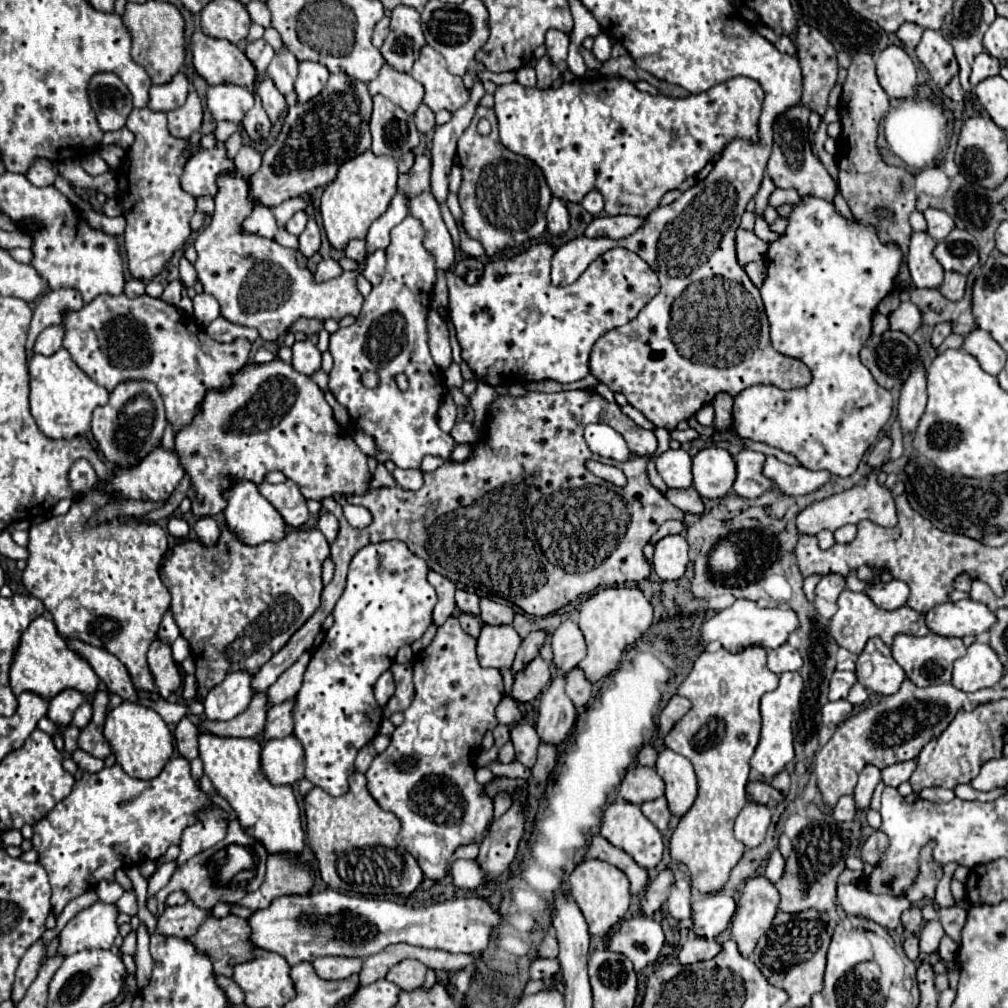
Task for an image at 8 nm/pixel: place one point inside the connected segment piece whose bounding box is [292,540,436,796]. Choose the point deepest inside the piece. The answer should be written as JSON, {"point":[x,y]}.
{"point":[387,603]}

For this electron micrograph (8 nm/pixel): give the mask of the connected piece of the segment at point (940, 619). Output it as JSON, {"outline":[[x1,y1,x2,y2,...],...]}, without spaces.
{"outline":[[964,598,958,602,944,602,940,606,934,606,924,616,924,620,930,632,938,636,964,638,988,632,996,622,996,616,984,604]]}

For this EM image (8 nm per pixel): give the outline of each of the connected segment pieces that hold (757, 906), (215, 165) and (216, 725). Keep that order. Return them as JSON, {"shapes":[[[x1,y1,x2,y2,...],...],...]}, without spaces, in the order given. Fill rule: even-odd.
{"shapes":[[[764,876,750,878,740,894,740,904,732,918,732,940,738,944,738,952,748,958,758,938,768,930,776,912,780,896,774,884]],[[214,146,210,150,200,150,184,166,182,172,182,190,200,196,216,196,218,184,216,178,222,174,234,176,234,160,226,156,224,146]],[[258,692,256,698,252,698,252,706,244,710,244,714,238,714,232,720,202,720,200,726,204,730,212,730,212,734,224,734,224,736,236,736,236,738,254,738,264,730,266,724,266,704,268,704,268,692]]]}

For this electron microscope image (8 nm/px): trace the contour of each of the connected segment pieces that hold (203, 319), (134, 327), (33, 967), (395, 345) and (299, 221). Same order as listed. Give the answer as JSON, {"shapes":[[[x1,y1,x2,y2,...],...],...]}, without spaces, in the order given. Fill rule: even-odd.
{"shapes":[[[204,292,196,294,192,298,192,302,194,302,194,318,202,328,206,328,212,320,216,320,220,316,220,306,218,306,216,298,212,298,210,294,204,294]],[[102,294,94,298,94,304,84,304,76,312,64,312,62,326,64,348,72,360,108,392,128,380,154,382,164,400,166,420,172,424,174,434,194,420,210,390,226,390,234,384,234,376,248,364,252,348,246,338,236,338,230,344,208,338,176,306,148,294,138,298]],[[40,938,36,940,28,950,26,954,22,956,20,960,20,966,18,966,18,972,16,972,16,982,14,982,14,992,12,992,12,1000,14,1002,20,1002,28,990,28,986,34,982,36,974,38,974,38,968,42,964,42,958,46,956,46,942]],[[408,214,398,226,392,228,390,244,386,248,388,264,382,282,374,286,372,292,366,296,356,322,348,328,340,328,338,332,330,334,330,354,334,358,334,368,330,372,330,392,336,396,340,404,348,408,352,422,376,440,378,460,384,462,390,458,398,468,420,468,424,456,448,458,454,448,452,436,438,428,436,416,446,390,440,384,440,368,434,364,428,348,428,308,432,288,436,282,436,260,424,248,424,238,426,230,422,228,422,222,412,214],[364,372,378,374,380,382,376,388,366,388,362,384],[400,372,406,374,410,382,410,388,406,392,400,392,394,382,394,376]],[[302,210,302,212,296,212,296,214,294,214,294,216,288,220,286,230,288,230,290,234,294,234,294,236,300,236,300,234,304,232,306,222,308,222,308,216,304,214,304,210]]]}

